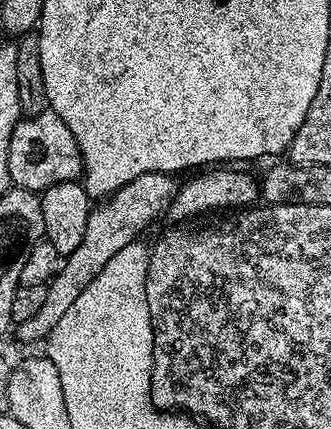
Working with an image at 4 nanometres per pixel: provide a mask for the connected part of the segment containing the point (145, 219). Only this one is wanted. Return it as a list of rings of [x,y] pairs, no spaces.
[[[146,172],[133,182],[121,186],[112,196],[100,199],[89,214],[89,223],[85,226],[85,238],[81,238],[81,246],[73,250],[59,265],[59,273],[47,284],[45,306],[33,314],[25,322],[17,325],[19,336],[23,340],[46,341],[51,335],[53,326],[61,322],[61,317],[77,302],[77,294],[89,286],[89,282],[97,274],[101,274],[101,266],[117,254],[125,246],[136,243],[139,236],[159,215],[168,211],[169,205],[177,191],[177,180],[170,172]]]

